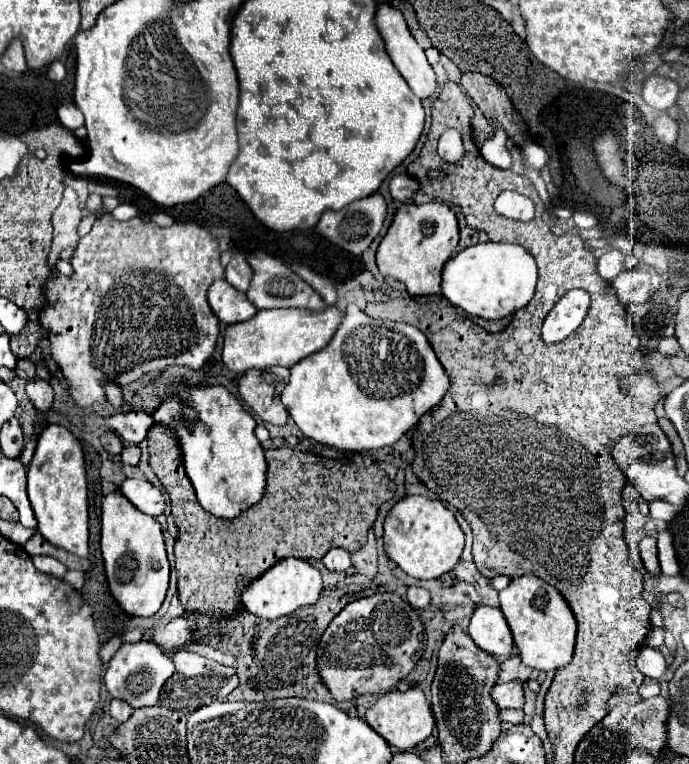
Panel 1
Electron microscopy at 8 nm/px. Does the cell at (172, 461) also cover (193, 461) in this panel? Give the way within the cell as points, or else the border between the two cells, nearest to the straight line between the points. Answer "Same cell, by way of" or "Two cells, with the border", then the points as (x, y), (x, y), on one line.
Two cells, with the border (155, 423), (169, 426), (170, 431), (177, 435), (180, 447), (182, 448), (186, 475), (194, 486), (194, 491), (200, 505), (208, 513), (211, 513)

